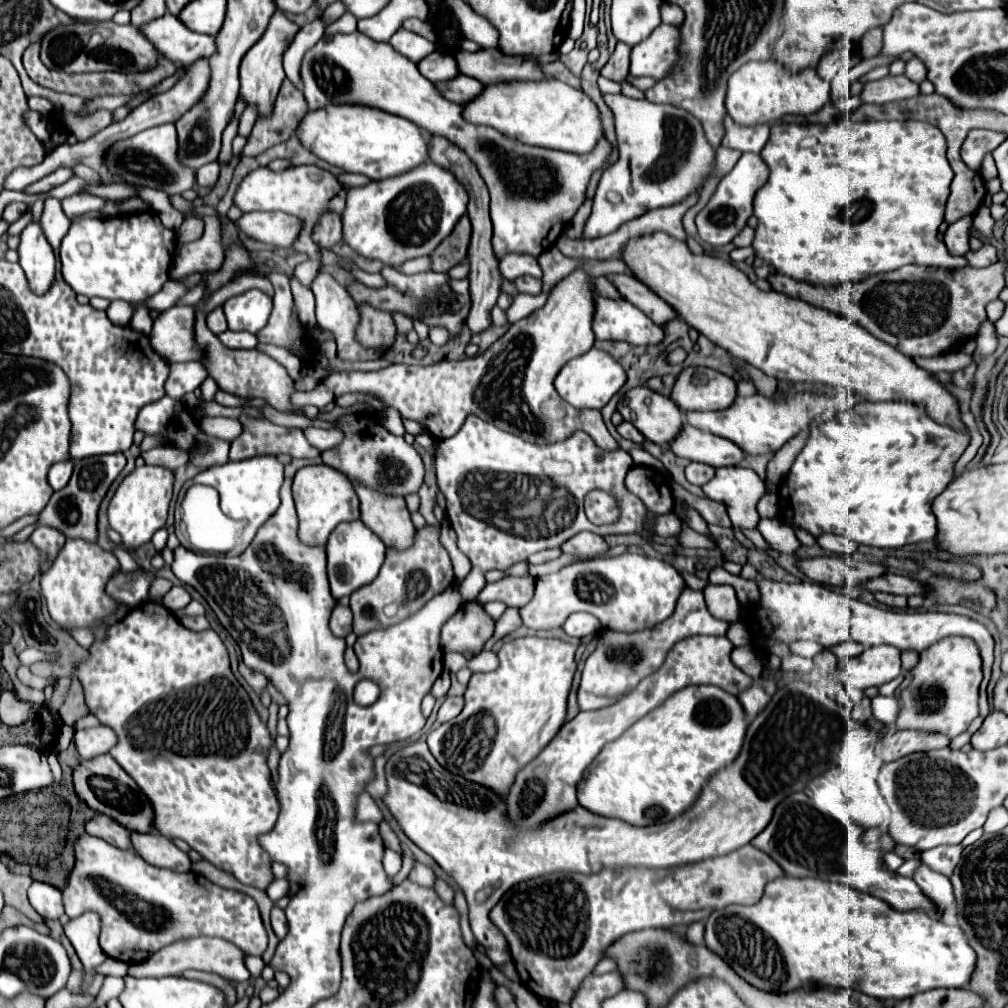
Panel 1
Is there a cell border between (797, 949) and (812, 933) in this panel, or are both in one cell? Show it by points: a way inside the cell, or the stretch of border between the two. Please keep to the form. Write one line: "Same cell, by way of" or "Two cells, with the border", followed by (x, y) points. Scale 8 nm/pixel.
Same cell, by way of (805, 942)

